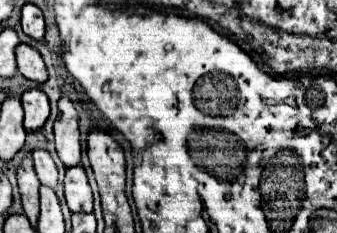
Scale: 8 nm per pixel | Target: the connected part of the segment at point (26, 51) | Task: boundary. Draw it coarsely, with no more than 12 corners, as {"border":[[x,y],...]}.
{"border":[[16,46],[18,72],[42,84],[48,78],[40,52]]}

